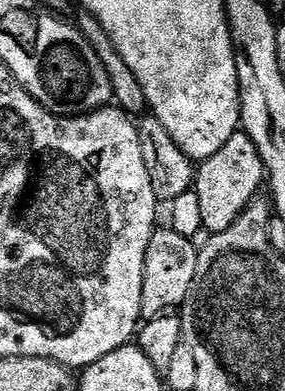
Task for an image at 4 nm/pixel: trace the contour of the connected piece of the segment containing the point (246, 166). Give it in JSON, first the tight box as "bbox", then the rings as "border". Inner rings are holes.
{"bbox":[195,131,266,234],"border":[[[238,131],[205,161],[200,162],[195,173],[195,192],[199,195],[199,211],[203,214],[203,226],[210,234],[227,231],[235,219],[258,196],[266,184],[265,164],[259,155],[259,147],[251,143],[244,131]]]}

